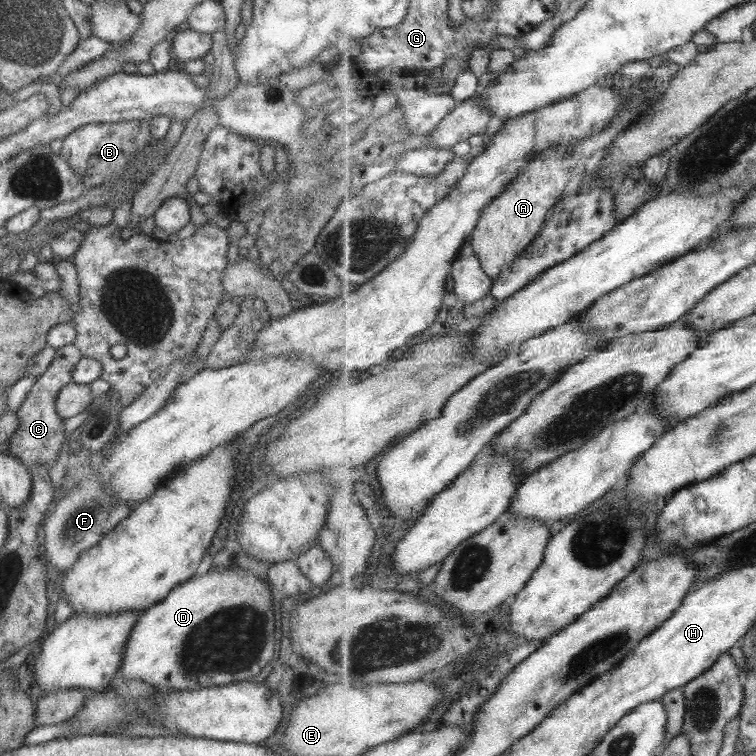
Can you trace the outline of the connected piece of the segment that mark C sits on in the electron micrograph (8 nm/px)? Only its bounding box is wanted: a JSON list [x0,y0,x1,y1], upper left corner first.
[5,344,81,470]

